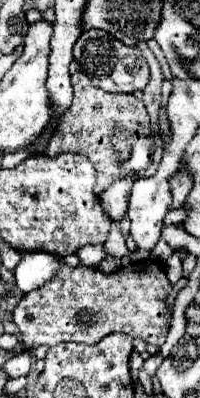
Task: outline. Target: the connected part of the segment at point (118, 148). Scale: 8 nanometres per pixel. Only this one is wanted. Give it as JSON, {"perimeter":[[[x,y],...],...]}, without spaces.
{"perimeter":[[[75,72],[71,74],[71,82],[73,82],[73,104],[71,108],[63,114],[63,120],[59,124],[59,148],[47,148],[45,154],[47,156],[57,156],[63,152],[79,152],[87,158],[91,158],[91,164],[95,164],[97,170],[97,182],[95,182],[95,192],[101,194],[113,180],[129,174],[129,172],[137,172],[137,170],[145,170],[151,164],[151,154],[153,154],[153,146],[149,142],[149,132],[151,132],[151,124],[149,124],[149,114],[143,106],[141,100],[137,100],[133,94],[119,94],[119,92],[103,92],[101,88],[95,88],[91,84],[91,78],[83,72]]]}

